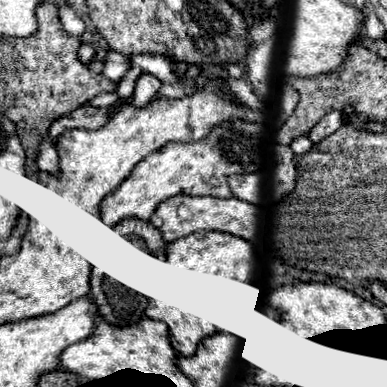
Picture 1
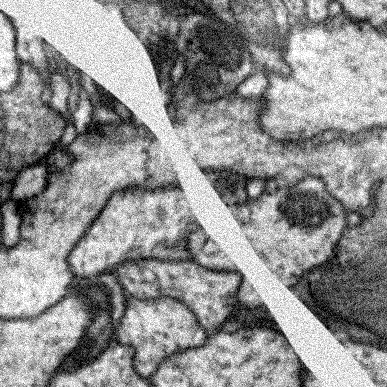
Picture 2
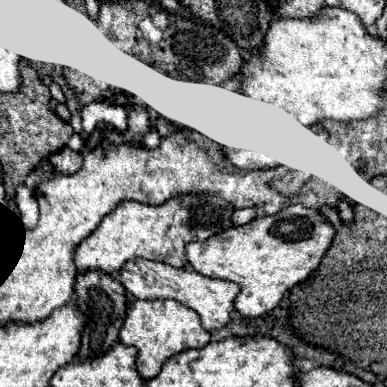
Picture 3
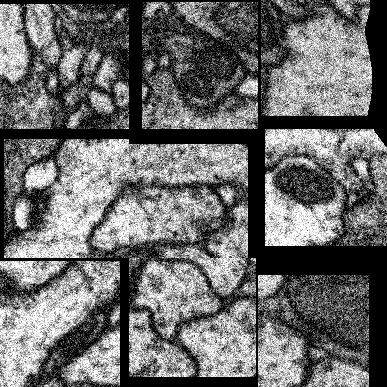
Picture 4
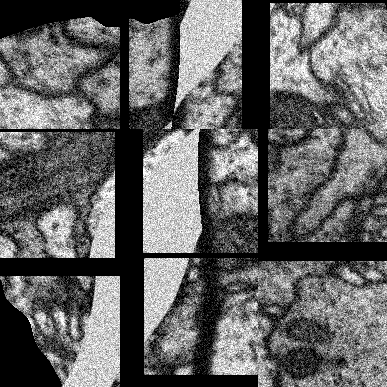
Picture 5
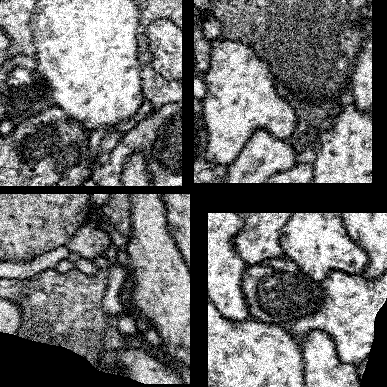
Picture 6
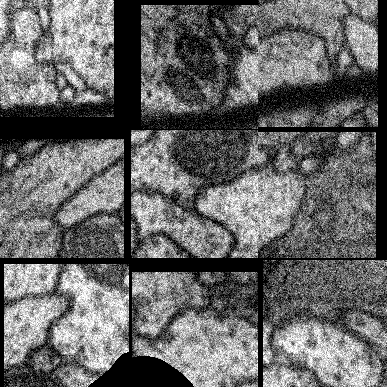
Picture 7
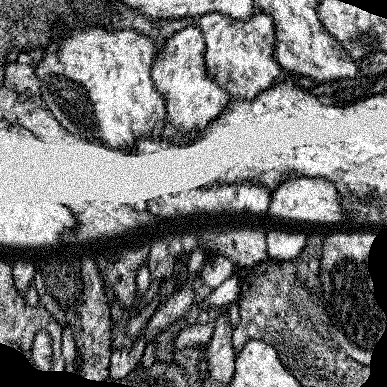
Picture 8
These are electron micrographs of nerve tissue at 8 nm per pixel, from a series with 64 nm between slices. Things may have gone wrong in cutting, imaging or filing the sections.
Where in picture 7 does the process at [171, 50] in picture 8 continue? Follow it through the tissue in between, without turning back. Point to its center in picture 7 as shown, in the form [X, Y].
[207, 242]

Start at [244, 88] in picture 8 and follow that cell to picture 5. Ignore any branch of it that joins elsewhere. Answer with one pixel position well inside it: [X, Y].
[193, 117]

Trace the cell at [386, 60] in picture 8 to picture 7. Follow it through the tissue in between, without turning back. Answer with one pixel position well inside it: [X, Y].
[46, 360]

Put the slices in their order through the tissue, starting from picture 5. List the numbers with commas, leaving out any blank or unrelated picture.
5, 7, 6, 1, 3, 2, 4, 8

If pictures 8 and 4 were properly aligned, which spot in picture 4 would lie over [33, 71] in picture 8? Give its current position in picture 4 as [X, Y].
[351, 189]

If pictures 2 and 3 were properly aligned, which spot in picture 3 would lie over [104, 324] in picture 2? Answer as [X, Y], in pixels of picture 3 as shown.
[112, 325]

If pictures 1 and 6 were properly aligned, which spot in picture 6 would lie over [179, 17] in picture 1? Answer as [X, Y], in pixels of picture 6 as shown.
[40, 171]

